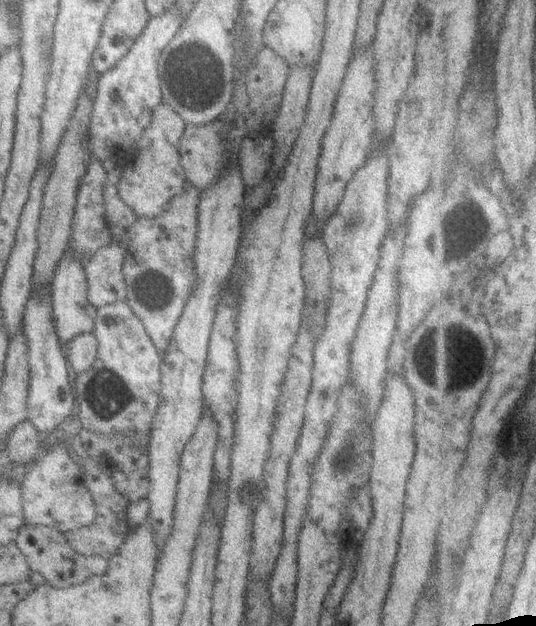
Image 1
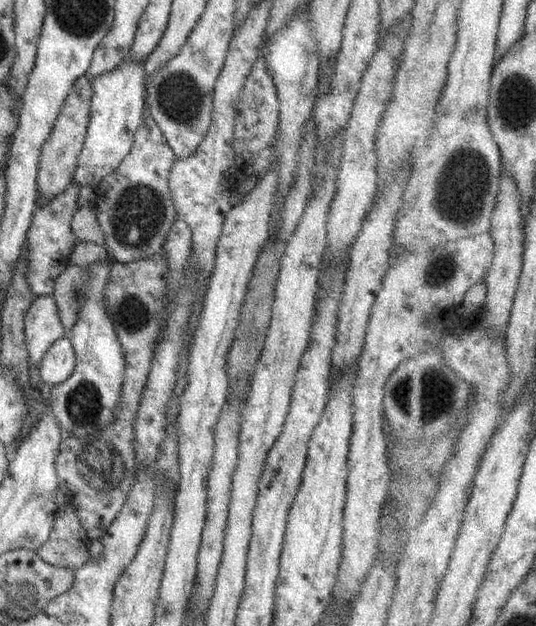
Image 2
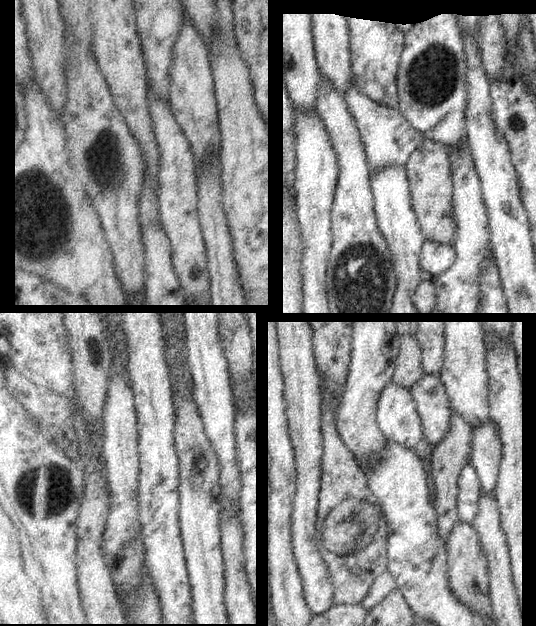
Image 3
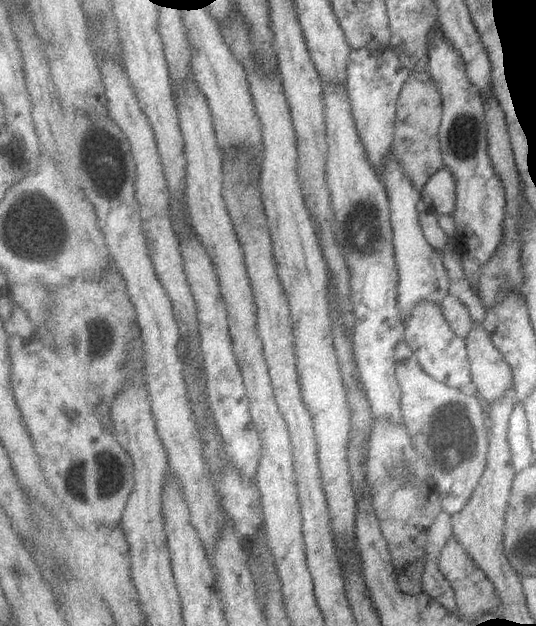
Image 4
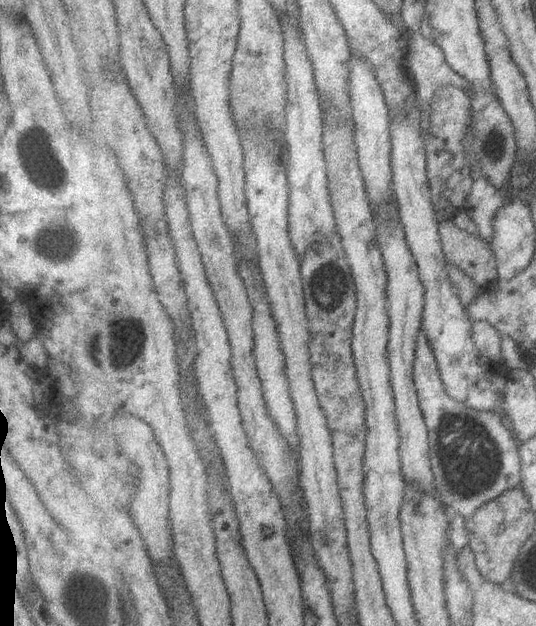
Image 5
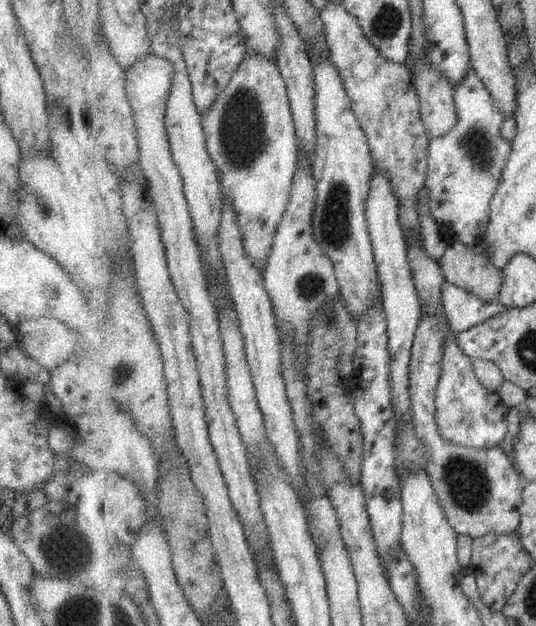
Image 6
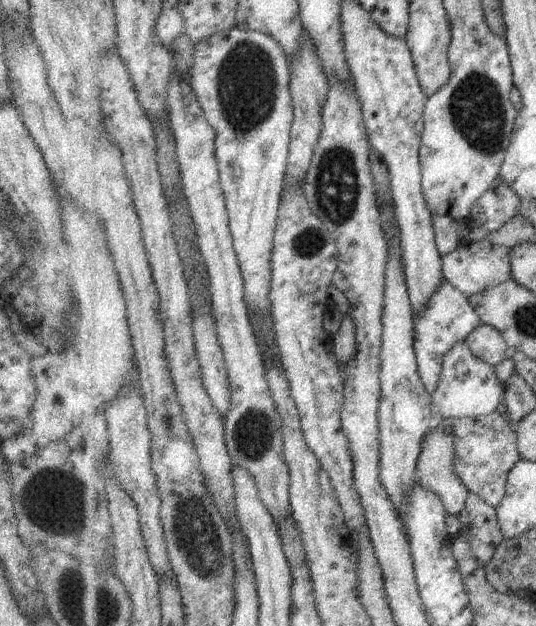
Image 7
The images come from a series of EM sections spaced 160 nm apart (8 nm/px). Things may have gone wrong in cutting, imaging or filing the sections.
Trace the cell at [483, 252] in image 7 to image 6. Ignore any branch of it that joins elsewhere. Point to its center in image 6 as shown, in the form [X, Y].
[464, 311]

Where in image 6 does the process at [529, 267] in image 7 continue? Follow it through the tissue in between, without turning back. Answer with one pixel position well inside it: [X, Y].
[526, 282]

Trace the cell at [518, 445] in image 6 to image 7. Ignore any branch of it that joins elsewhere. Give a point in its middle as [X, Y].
[533, 431]

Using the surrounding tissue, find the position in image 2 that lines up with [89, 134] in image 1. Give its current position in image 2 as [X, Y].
[74, 152]

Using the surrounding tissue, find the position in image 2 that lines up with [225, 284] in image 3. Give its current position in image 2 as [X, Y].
[269, 250]

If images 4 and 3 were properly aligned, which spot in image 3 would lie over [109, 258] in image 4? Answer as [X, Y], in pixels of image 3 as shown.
[107, 267]

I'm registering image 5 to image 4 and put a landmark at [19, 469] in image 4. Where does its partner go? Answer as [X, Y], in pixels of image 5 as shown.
[37, 474]

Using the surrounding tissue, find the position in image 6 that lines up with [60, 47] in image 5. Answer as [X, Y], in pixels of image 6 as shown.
[57, 76]

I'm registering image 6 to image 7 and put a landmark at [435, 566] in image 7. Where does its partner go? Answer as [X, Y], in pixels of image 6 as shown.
[452, 605]

